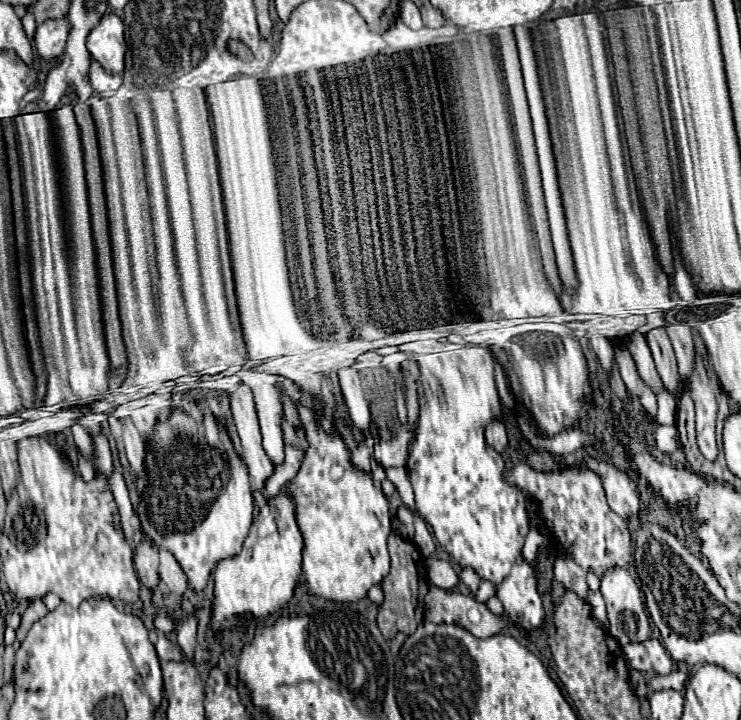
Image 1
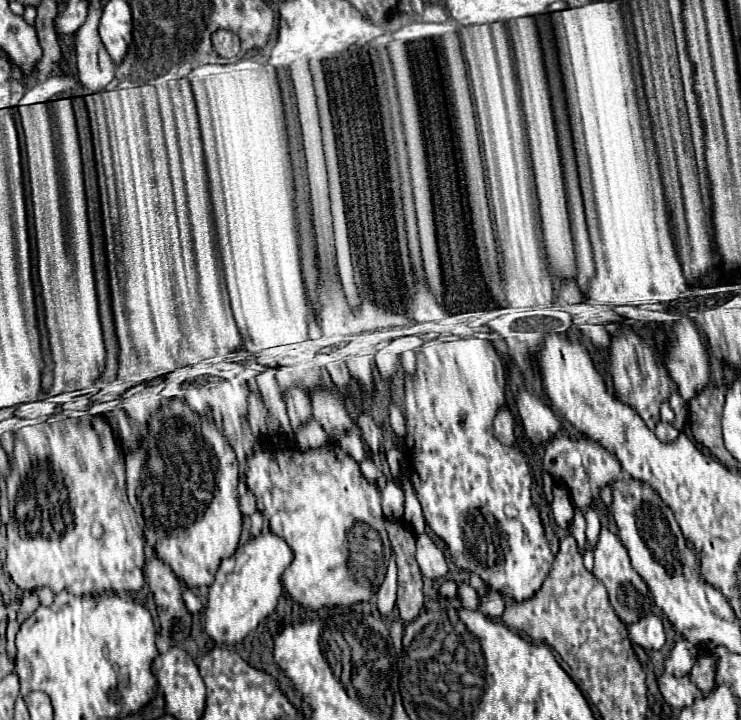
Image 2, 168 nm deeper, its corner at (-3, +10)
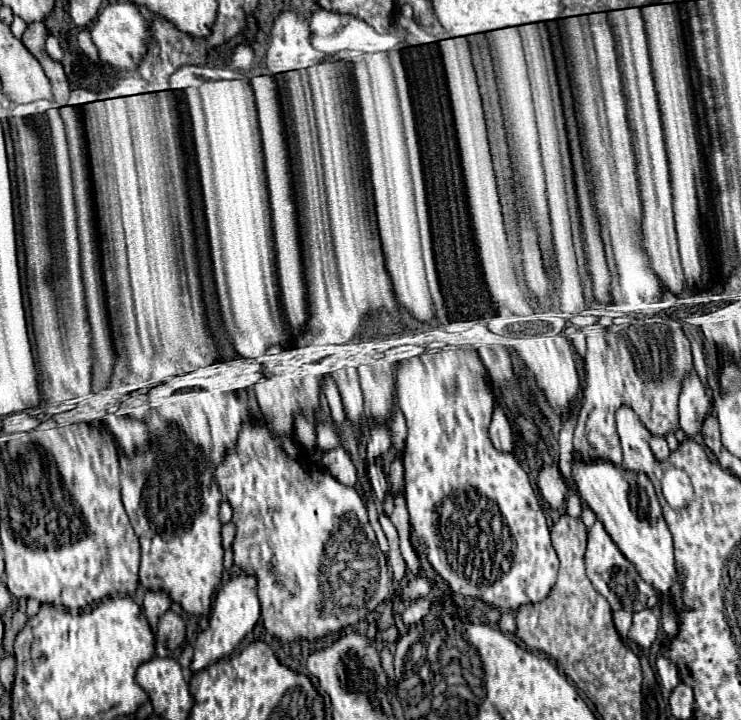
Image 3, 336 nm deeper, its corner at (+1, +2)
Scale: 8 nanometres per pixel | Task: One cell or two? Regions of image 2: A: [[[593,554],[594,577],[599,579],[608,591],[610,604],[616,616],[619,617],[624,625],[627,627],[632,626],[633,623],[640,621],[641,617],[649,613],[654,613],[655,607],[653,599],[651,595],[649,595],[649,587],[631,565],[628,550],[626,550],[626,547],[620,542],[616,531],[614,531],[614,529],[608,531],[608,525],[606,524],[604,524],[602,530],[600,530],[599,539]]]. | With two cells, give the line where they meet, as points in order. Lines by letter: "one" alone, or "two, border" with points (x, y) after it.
A: one

